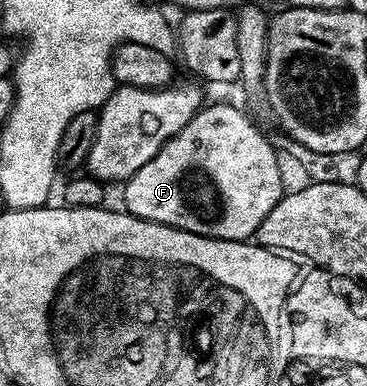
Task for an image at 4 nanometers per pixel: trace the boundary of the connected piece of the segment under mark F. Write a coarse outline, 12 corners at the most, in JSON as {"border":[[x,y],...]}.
{"border":[[204,105],[122,183],[126,213],[254,239],[284,195],[276,147]]}

